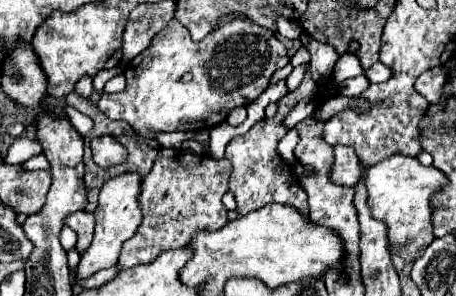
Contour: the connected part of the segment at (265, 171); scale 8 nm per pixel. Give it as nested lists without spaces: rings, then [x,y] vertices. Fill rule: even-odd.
[[[305,70],[305,78],[301,82],[301,86],[293,92],[289,92],[285,98],[279,100],[279,110],[275,114],[275,118],[265,118],[259,120],[245,136],[237,136],[233,138],[227,148],[225,148],[225,158],[231,162],[233,172],[231,172],[231,182],[233,188],[229,188],[235,194],[237,200],[237,212],[241,216],[263,208],[269,202],[279,202],[279,204],[291,204],[297,210],[301,210],[303,214],[309,214],[307,210],[307,194],[301,190],[301,186],[297,184],[297,180],[291,174],[291,168],[279,158],[277,154],[277,142],[287,134],[285,128],[281,128],[281,120],[289,114],[289,110],[301,100],[307,98],[311,94],[317,92],[317,84],[311,78],[311,72]]]

